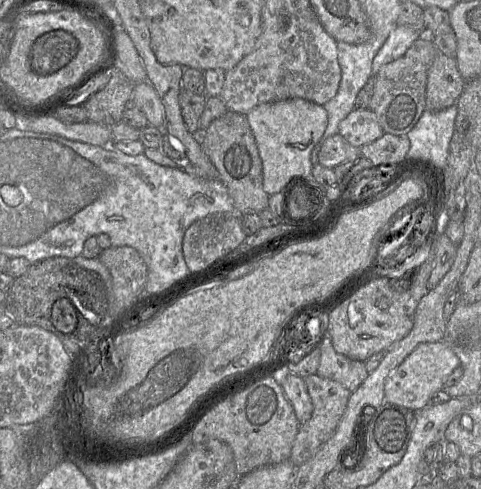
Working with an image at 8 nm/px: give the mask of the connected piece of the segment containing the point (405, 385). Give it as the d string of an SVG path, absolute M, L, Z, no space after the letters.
M447 341L422 343L387 376L384 387L385 402L420 411L431 403L431 398L436 392L445 388L448 376L460 365L454 346Z

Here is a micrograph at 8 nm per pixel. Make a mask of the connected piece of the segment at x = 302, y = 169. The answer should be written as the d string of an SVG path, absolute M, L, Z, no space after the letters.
M292 98L292 99L287 99L287 100L282 100L282 101L277 101L277 102L272 102L272 103L264 103L260 104L253 109L251 109L247 115L246 118L249 122L251 131L254 135L256 145L259 151L260 158L262 160L262 175L263 175L263 189L264 191L270 196L276 193L281 192L285 187L289 188L289 191L291 193L291 187L294 184L295 181L297 180L304 180L303 178L300 177L308 177L312 175L312 168L313 168L313 162L311 159L311 153L314 147L320 142L326 128L327 128L327 123L328 123L328 116L325 108L323 105L316 104L314 102L302 99L302 98Z

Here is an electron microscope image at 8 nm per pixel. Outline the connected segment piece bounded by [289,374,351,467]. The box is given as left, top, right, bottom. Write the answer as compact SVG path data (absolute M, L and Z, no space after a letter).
M317 374L309 375L303 379L313 404L313 413L305 424L300 425L292 445L289 461L296 467L314 456L333 435L345 413L351 395L351 392L340 383L322 378Z

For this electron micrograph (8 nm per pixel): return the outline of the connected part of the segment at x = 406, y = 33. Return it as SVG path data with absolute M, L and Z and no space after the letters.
M397 25L397 27L391 31L373 60L372 76L375 77L383 65L403 56L413 42L424 34L425 33L419 33L408 26Z

